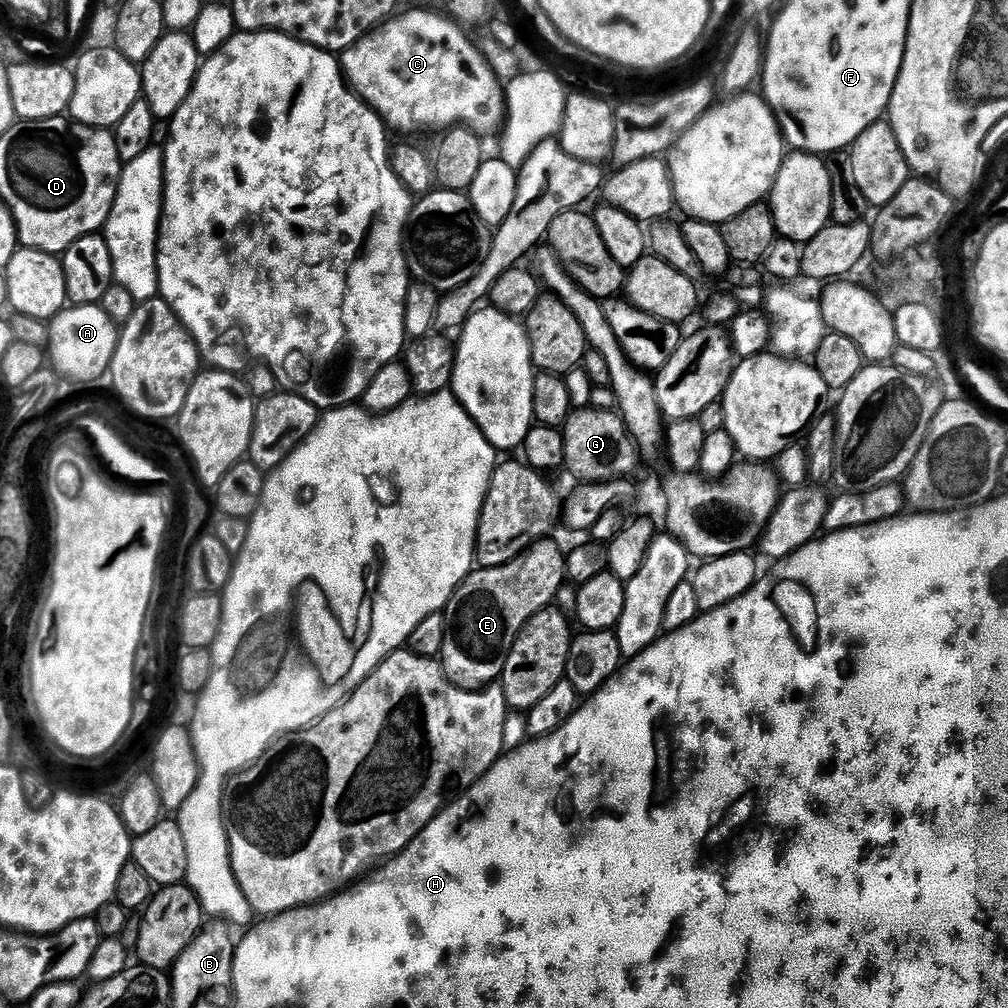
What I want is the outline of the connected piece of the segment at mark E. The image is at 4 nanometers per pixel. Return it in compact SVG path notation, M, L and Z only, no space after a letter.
M552 538L537 540L528 551L517 556L509 564L500 568L480 568L464 579L460 589L452 595L446 609L448 629L444 635L444 651L442 653L442 667L450 683L465 690L483 690L495 685L504 675L506 658L520 636L520 631L526 626L534 614L549 607L552 600L560 592L560 587L566 584L567 562L565 549L560 549Z

